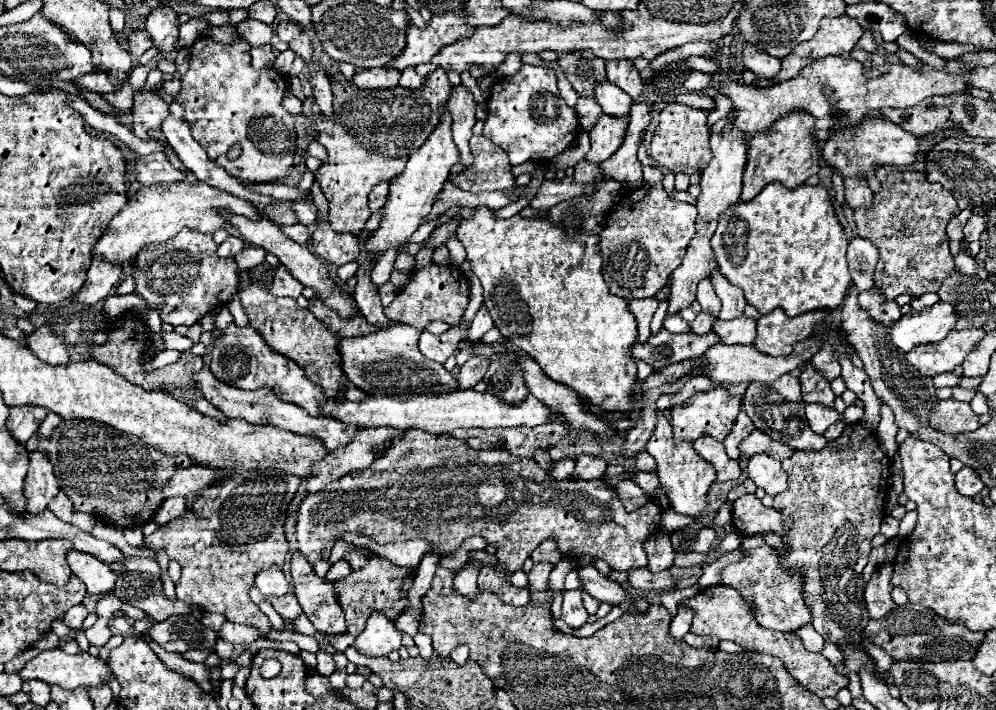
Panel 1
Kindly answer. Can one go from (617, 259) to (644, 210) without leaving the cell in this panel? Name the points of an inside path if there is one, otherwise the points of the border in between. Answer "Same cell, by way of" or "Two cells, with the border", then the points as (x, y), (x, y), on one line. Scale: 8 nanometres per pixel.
Same cell, by way of (631, 235)

